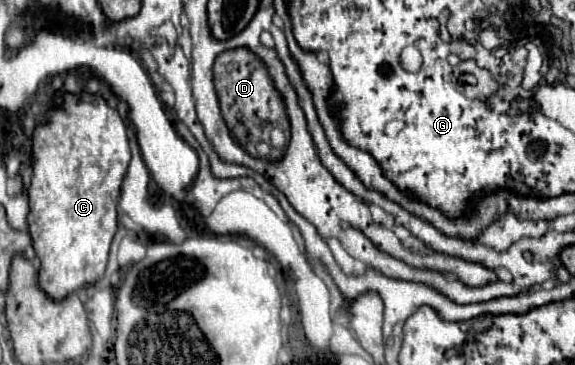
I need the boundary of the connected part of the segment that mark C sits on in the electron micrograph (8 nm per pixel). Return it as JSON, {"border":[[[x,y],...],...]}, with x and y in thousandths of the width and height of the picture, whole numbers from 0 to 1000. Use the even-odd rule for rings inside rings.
{"border":[[[113,260],[113,277],[106,288],[106,299],[89,304],[82,315],[82,337],[78,342],[64,342],[57,359],[57,485],[54,485],[54,512],[50,512],[50,638],[57,655],[57,682],[71,715],[71,737],[68,737],[68,786],[82,803],[85,819],[106,825],[117,808],[123,808],[127,797],[134,797],[137,786],[151,786],[151,781],[165,781],[179,748],[183,748],[183,726],[186,726],[186,699],[190,699],[190,677],[197,660],[197,644],[203,638],[207,605],[203,605],[203,551],[207,551],[207,523],[210,523],[210,501],[228,436],[228,414],[224,414],[224,386],[221,386],[221,364],[217,364],[217,337],[207,321],[207,310],[200,299],[193,299],[179,271],[172,271],[169,288],[158,282],[158,260],[144,260],[144,277],[134,282],[130,260]]]}

